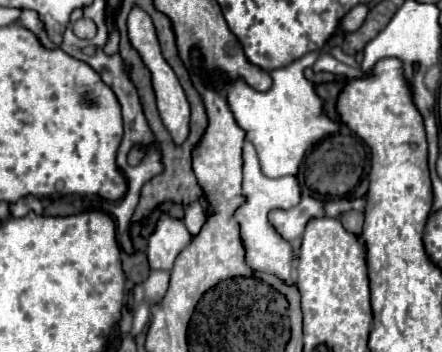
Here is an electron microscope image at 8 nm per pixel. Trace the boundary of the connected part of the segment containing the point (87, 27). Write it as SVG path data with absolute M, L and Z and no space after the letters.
M84 17L78 19L72 25L72 29L74 29L74 35L80 37L80 39L92 39L96 35L96 25L94 25L92 19L84 19Z

